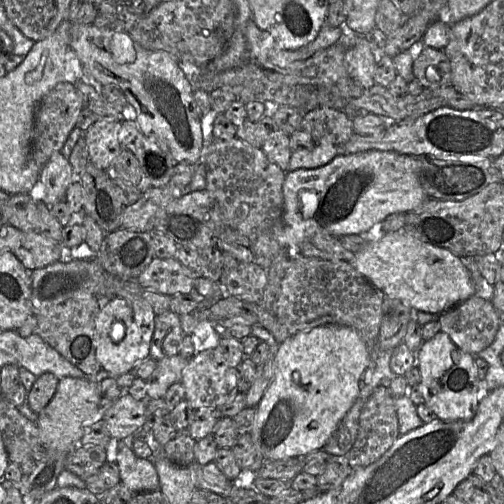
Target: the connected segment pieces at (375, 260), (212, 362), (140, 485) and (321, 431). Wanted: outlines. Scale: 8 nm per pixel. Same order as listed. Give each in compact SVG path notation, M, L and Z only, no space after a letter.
M405 229L380 232L355 253L351 264L385 297L397 299L413 311L440 316L475 294L470 271L460 257L449 249L420 240Z
M206 349L195 353L182 371L180 383L185 397L194 410L198 408L217 408L231 401L238 391L238 370L226 361L223 353L217 349Z
M117 441L116 464L120 481L135 494L159 489L159 477L153 460L137 457L128 441Z
M324 325L291 335L280 343L273 360L273 378L255 407L250 431L253 442L265 459L303 458L320 450L356 401L360 380L370 363L368 343L353 328Z

